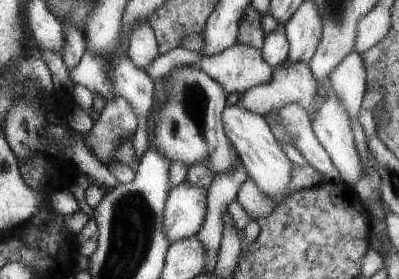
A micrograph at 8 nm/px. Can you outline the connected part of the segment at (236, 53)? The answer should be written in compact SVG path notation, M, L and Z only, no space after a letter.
M238 42L232 44L228 49L208 57L200 56L199 53L186 50L186 59L188 59L189 66L194 65L206 73L211 80L218 82L226 95L235 93L239 97L252 86L268 82L273 72L273 69L262 59L260 51L255 47L239 44Z

